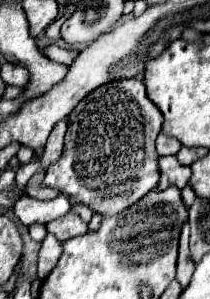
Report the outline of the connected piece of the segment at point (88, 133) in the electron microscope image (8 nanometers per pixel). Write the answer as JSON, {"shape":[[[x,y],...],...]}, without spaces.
{"shape":[[[138,78],[116,80],[92,90],[68,116],[68,130],[64,140],[64,152],[58,162],[50,164],[42,186],[56,188],[70,202],[82,204],[100,216],[116,216],[128,206],[136,204],[142,196],[156,188],[160,180],[156,138],[162,130],[162,114],[146,96],[146,86]]]}

